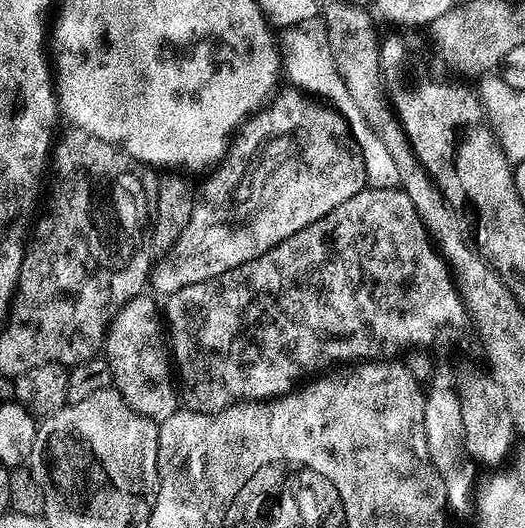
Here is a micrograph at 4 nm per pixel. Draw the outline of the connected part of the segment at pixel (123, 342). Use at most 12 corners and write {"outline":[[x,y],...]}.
{"outline":[[128,301],[103,351],[133,410],[166,421],[181,401],[161,309]]}

